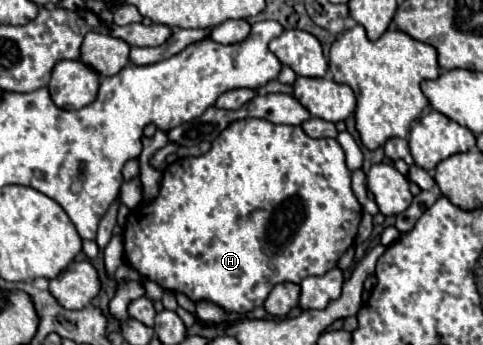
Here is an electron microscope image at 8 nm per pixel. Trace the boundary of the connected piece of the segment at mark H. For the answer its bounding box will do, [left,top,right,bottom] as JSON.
[123,120,361,314]

